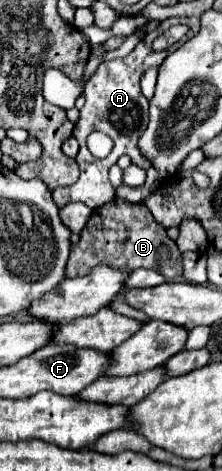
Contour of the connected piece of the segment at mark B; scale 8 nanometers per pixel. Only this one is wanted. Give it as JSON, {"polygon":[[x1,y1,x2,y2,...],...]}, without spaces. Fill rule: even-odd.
{"polygon":[[114,198,92,212,88,224,80,232,80,242,72,246,68,256,66,278,88,276,88,272,100,264,120,268,122,272,148,268,160,272,166,280,180,280,182,276,180,252,176,242,168,238,166,228,156,224,152,212,148,212,144,204,132,204,122,198]]}

